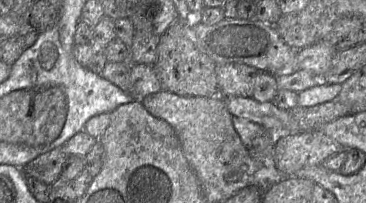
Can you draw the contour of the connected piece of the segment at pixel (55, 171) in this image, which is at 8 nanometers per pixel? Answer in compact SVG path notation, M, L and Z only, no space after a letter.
M62 146L56 147L26 163L21 171L24 175L51 185L60 177L62 166L68 157Z

